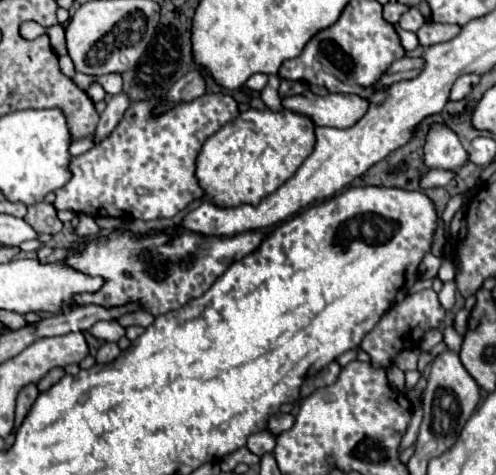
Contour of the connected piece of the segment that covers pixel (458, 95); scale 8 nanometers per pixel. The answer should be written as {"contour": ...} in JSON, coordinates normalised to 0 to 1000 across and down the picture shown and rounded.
{"contour":[[[935,156],[935,160],[927,160],[915,173],[915,181],[911,181],[907,211],[931,211],[952,189],[952,181],[960,181],[964,173],[968,173],[968,160],[964,156]]]}

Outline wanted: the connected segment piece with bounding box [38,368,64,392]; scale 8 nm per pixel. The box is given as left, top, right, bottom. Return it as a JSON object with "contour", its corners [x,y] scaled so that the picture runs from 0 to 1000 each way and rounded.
{"contour":[[[109,775],[105,783],[97,783],[97,792],[89,792],[77,804],[77,821],[81,825],[93,825],[97,817],[105,817],[105,808],[113,808],[113,800],[121,800],[121,792],[129,792],[129,779],[125,775]]]}

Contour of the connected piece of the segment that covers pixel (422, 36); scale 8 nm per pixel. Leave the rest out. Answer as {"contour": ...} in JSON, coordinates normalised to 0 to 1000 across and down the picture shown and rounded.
{"contour":[[[859,46],[839,72],[847,84],[851,101],[887,93],[887,88],[903,88],[911,84],[919,72],[927,67],[927,55],[919,51],[883,51],[883,46]]]}

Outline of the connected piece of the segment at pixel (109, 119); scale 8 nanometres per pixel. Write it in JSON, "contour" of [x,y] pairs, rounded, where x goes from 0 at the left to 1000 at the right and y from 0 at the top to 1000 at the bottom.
{"contour":[[[234,198],[222,206],[214,232],[206,236],[202,244],[202,257],[198,257],[198,269],[194,269],[194,286],[190,286],[190,299],[206,299],[214,286],[222,286],[230,278],[230,269],[242,261],[250,236],[258,227],[258,206],[250,198]]]}

